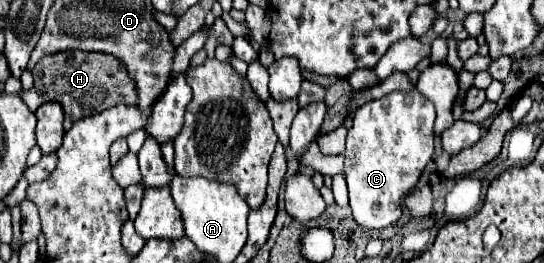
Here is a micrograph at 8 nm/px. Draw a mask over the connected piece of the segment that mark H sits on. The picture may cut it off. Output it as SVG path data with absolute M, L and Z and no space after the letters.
M64 50L50 56L44 56L34 68L34 86L30 90L22 90L24 104L36 112L44 102L60 102L64 110L64 130L76 120L92 116L96 112L104 112L116 104L136 106L136 88L124 68L114 56L102 52L84 52L84 50Z

